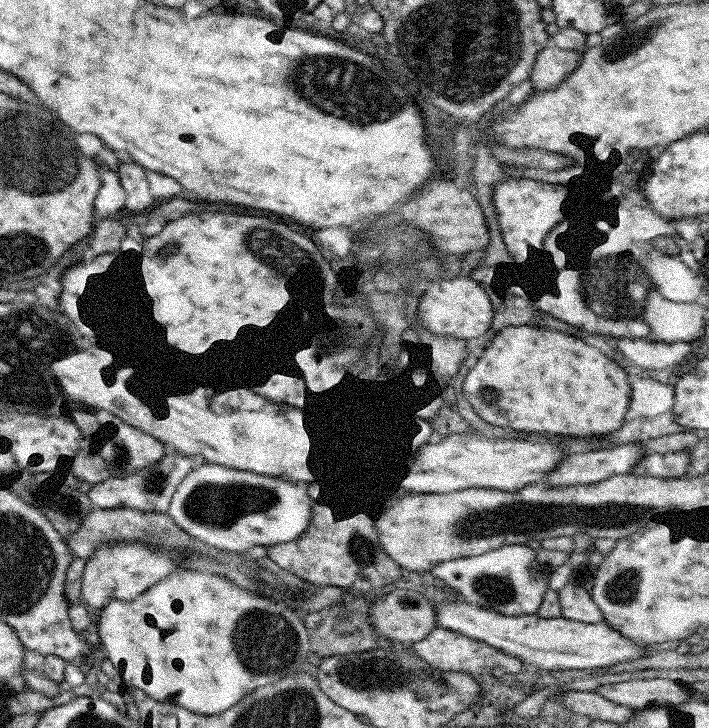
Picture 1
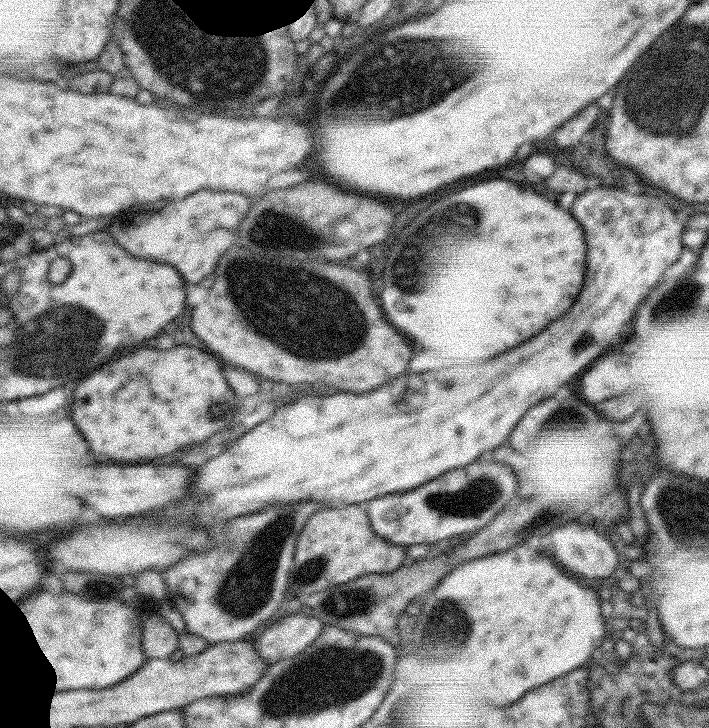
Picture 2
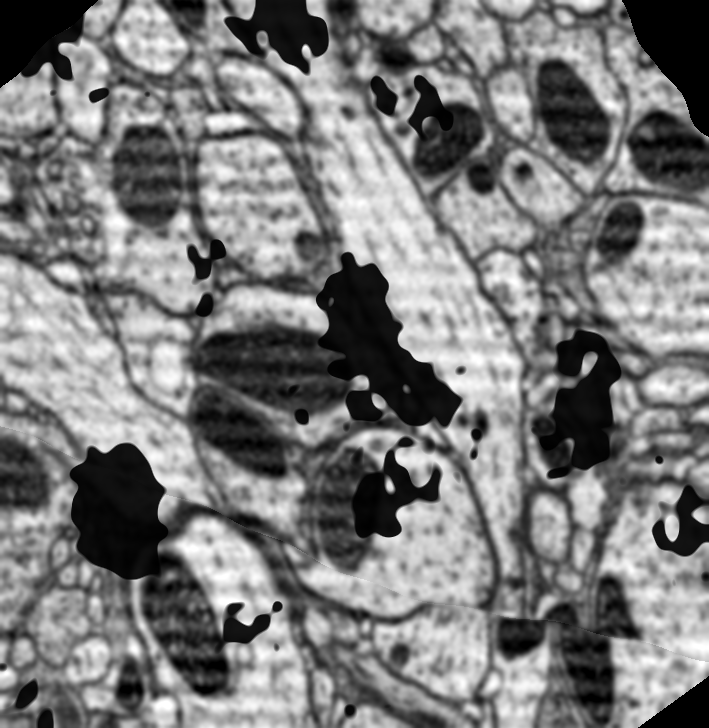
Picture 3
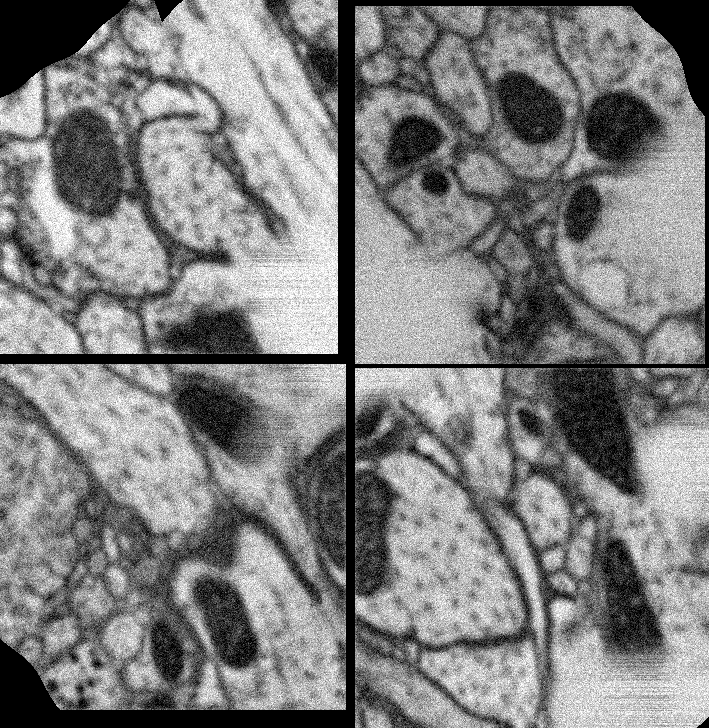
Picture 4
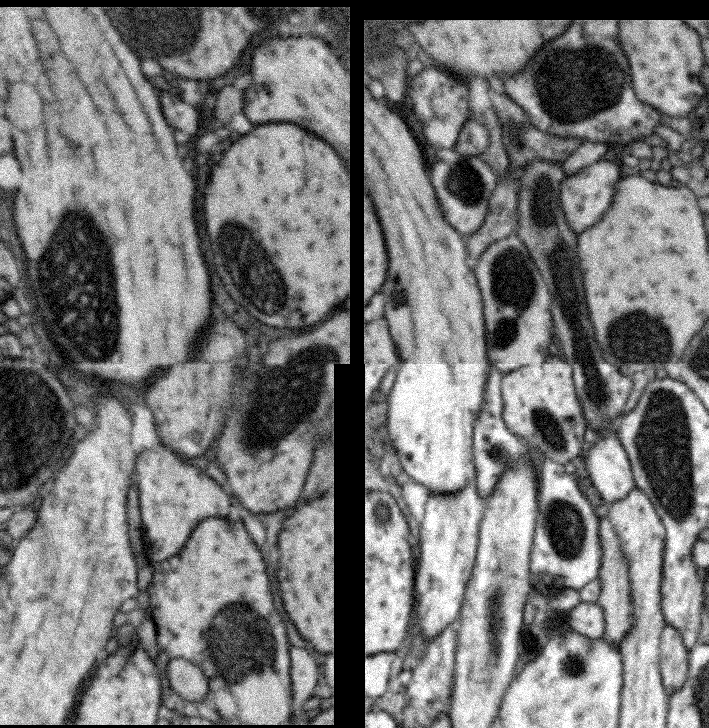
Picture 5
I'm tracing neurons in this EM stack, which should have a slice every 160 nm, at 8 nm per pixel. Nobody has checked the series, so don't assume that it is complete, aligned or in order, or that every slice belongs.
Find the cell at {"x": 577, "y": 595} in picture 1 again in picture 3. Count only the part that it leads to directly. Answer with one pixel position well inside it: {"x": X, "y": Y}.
{"x": 427, "y": 47}

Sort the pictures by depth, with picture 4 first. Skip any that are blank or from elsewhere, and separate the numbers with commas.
4, 3, 2, 5, 1

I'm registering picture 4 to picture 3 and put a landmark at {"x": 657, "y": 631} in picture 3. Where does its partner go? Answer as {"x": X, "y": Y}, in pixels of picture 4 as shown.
{"x": 672, "y": 620}

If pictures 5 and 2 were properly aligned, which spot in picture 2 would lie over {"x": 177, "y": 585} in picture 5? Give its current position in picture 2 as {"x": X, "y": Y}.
{"x": 101, "y": 260}

